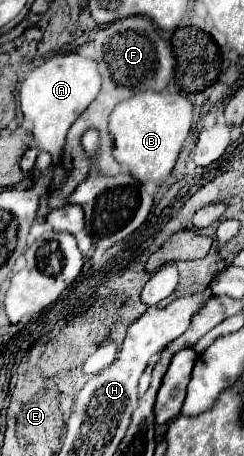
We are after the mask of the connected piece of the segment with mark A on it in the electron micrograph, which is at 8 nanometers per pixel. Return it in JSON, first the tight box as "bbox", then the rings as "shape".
{"bbox":[19,54,101,164],"shape":[[[57,54],[49,58],[45,64],[27,74],[27,78],[19,84],[19,106],[27,122],[31,122],[31,132],[41,150],[49,152],[53,164],[59,164],[61,152],[65,146],[65,136],[77,116],[95,100],[101,88],[101,76],[97,70],[97,62],[91,58],[83,58],[79,54]]]}

